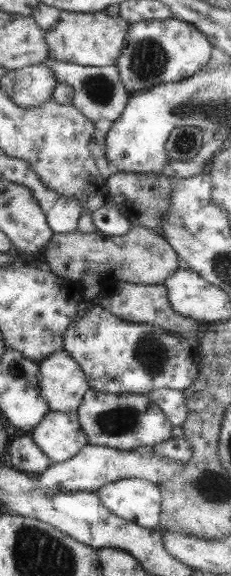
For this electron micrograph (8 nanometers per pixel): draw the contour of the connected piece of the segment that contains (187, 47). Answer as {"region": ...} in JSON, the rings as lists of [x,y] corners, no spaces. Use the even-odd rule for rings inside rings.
{"region":[[[173,17],[164,20],[143,20],[130,24],[116,67],[123,86],[133,95],[192,77],[209,64],[212,49],[213,45],[206,36],[190,23]]]}

